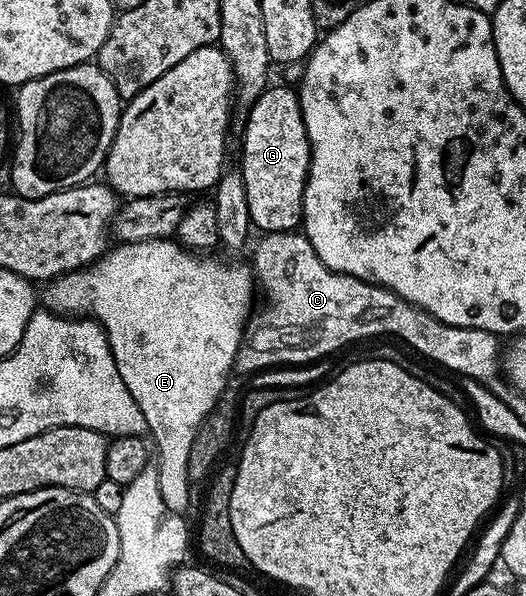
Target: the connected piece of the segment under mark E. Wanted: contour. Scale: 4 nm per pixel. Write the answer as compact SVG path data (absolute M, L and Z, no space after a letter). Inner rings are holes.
M175 239L167 240L147 240L146 242L134 242L133 244L121 243L116 248L105 251L104 255L90 264L86 268L81 268L79 272L67 272L64 276L56 277L48 296L52 299L50 304L51 311L57 314L67 314L72 318L88 318L95 320L104 328L104 333L108 336L108 345L112 351L114 362L122 374L122 382L126 382L126 390L138 402L142 414L148 423L148 432L156 435L156 444L154 446L160 450L160 464L158 471L160 473L160 489L162 496L166 498L166 504L170 506L172 512L181 514L187 513L188 503L192 500L190 481L188 478L188 459L190 458L190 446L194 446L194 434L202 426L202 422L212 413L212 409L220 403L225 395L224 383L228 380L228 375L233 375L236 366L236 355L240 349L241 343L246 335L246 329L250 324L250 313L252 308L252 288L254 292L254 276L251 271L244 268L223 268L220 264L208 260L212 258L201 258L191 251L185 250Z

